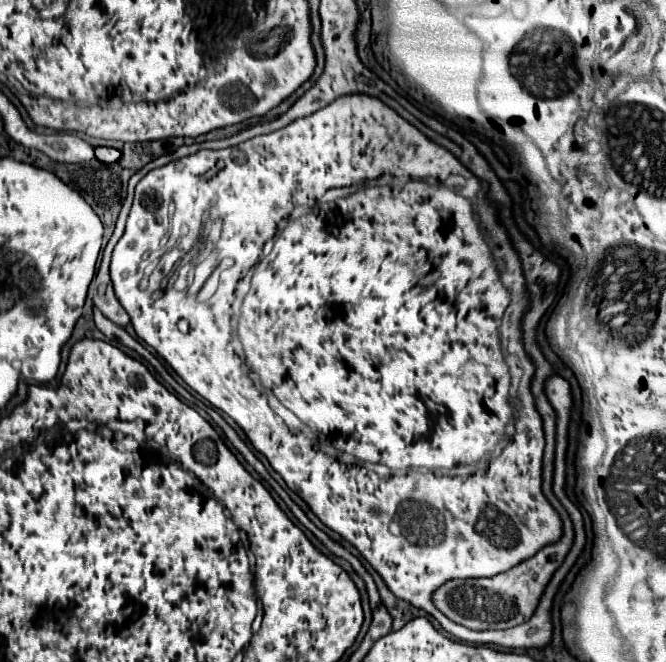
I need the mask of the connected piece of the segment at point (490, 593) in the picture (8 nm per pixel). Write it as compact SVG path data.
M553 501L553 505L561 513L561 519L563 519L561 541L557 541L555 545L543 547L535 557L515 565L507 573L499 573L499 575L487 577L487 579L447 581L433 595L437 609L441 613L445 613L447 617L451 617L451 621L465 625L467 629L475 629L475 631L511 629L511 627L517 627L517 625L523 625L525 621L529 621L533 617L535 609L539 607L539 601L541 601L551 577L555 575L555 571L563 565L565 557L569 555L569 551L573 547L573 539L575 539L573 523L571 523L565 507L557 505L557 501Z

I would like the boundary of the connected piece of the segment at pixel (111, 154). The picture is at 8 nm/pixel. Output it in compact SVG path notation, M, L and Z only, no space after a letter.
M95 147L95 157L103 163L115 163L115 161L119 161L121 151L117 151L113 147Z

